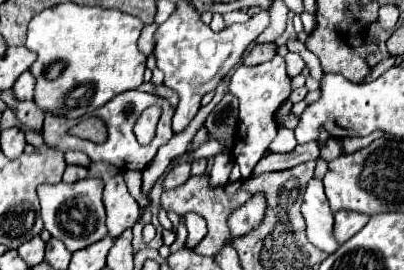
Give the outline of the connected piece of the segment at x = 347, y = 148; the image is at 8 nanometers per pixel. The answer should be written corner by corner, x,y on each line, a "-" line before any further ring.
376,130
376,132
368,134
368,136
364,136
364,138
344,138
344,140
342,140
344,154
348,154
348,152
356,152
356,150
364,148
364,146
366,146
366,144
370,144
374,138
380,138
380,136
384,136
384,132
382,132
382,130

